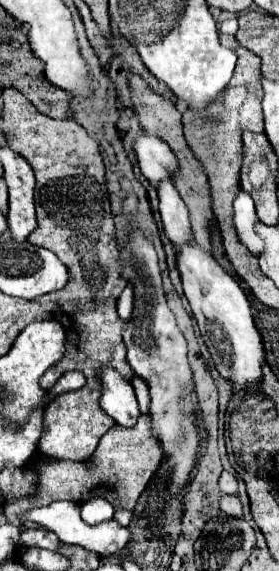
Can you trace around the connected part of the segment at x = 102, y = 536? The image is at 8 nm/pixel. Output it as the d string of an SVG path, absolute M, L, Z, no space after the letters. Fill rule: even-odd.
M55 501L55 503L45 505L45 507L29 509L27 513L21 513L19 519L21 519L21 525L45 527L47 531L53 531L59 537L59 541L69 543L69 545L79 545L79 547L85 547L87 551L95 551L95 553L117 553L131 541L129 527L119 525L115 519L103 521L99 525L83 523L83 519L79 515L79 505L71 503L71 501Z

